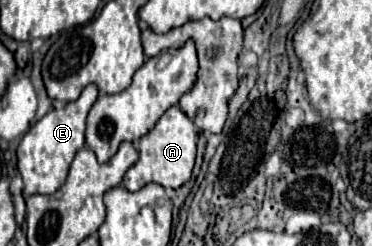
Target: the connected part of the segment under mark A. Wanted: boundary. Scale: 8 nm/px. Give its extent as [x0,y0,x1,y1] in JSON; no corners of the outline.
[123,106,197,192]

